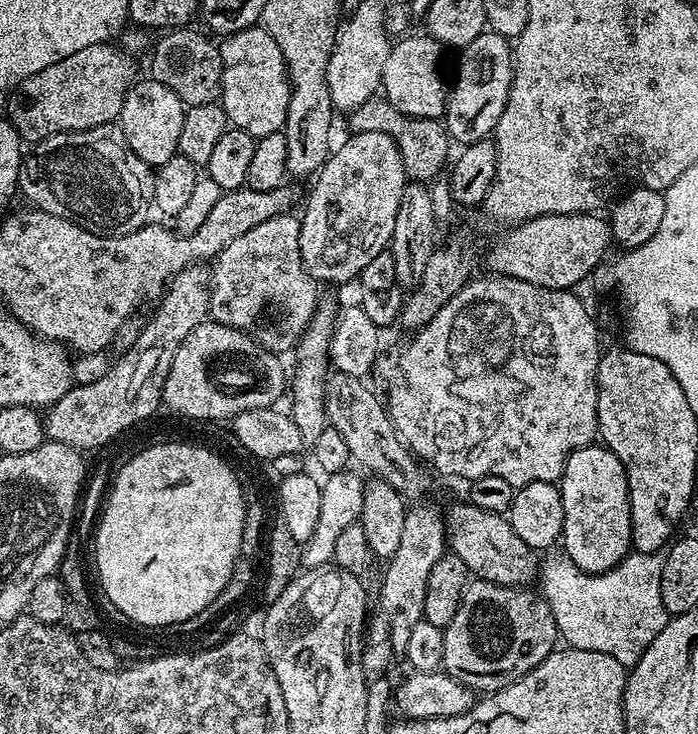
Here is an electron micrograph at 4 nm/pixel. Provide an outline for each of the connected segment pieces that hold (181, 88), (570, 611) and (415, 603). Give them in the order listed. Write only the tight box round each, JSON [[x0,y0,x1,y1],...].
[[151,26,222,106],[538,550,670,666],[380,504,448,649]]

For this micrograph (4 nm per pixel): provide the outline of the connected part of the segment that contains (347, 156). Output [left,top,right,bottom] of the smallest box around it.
[299,133,406,284]

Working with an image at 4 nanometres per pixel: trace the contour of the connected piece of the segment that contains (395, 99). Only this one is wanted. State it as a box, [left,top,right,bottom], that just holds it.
[382,35,450,119]

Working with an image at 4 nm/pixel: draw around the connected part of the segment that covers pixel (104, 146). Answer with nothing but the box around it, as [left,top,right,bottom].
[19,123,156,236]

